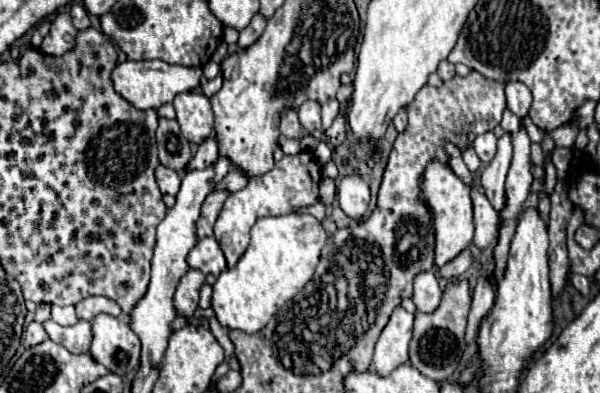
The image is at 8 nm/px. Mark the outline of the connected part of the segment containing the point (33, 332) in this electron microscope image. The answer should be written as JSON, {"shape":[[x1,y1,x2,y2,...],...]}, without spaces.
{"shape":[[31,322,27,328,25,328,25,346,37,346,41,342,45,342,49,336,47,332,43,330,41,324,37,322]]}

